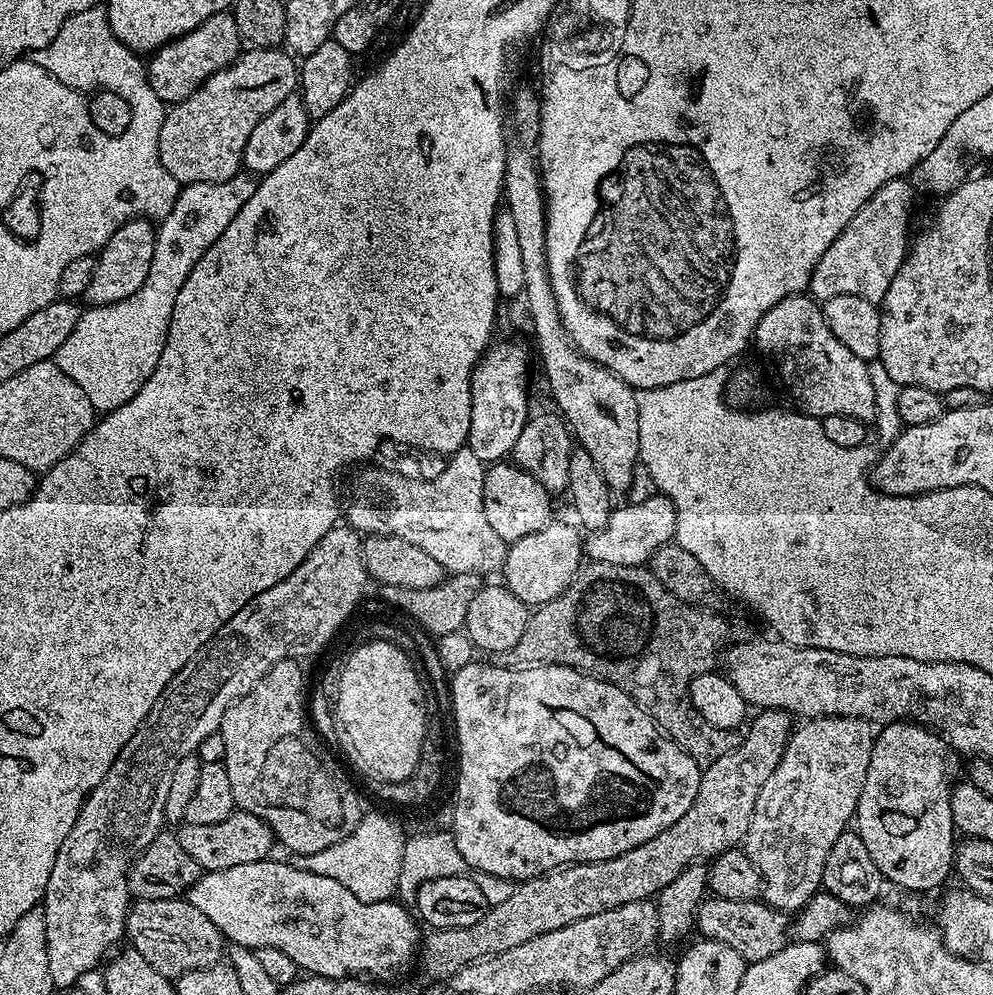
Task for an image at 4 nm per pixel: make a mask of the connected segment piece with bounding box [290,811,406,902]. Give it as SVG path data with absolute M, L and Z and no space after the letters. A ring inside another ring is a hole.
M365 811L356 829L342 838L342 842L334 842L334 846L326 846L326 850L318 850L318 854L293 855L290 863L310 874L322 874L334 878L334 882L342 882L342 886L346 886L346 890L361 902L382 902L393 899L400 887L405 839L406 832L390 817Z

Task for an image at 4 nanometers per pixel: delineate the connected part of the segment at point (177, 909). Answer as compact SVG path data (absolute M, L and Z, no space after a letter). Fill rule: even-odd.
M186 898L174 900L141 900L137 899L128 910L127 943L158 974L175 978L190 970L209 968L221 963L226 956L224 935L214 926L210 919L198 910Z

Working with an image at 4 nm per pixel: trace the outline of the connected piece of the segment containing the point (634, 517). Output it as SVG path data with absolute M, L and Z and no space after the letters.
M657 494L637 504L624 502L621 508L620 505L613 507L606 526L587 537L586 556L589 561L598 564L638 568L647 565L662 546L673 543L675 534L676 511L672 501L665 496Z

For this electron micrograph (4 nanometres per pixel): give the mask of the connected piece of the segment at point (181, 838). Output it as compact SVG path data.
M234 811L230 818L214 822L214 826L181 823L174 835L182 850L186 850L204 872L230 870L230 866L246 866L246 862L266 860L273 855L274 837L270 826L249 812Z

